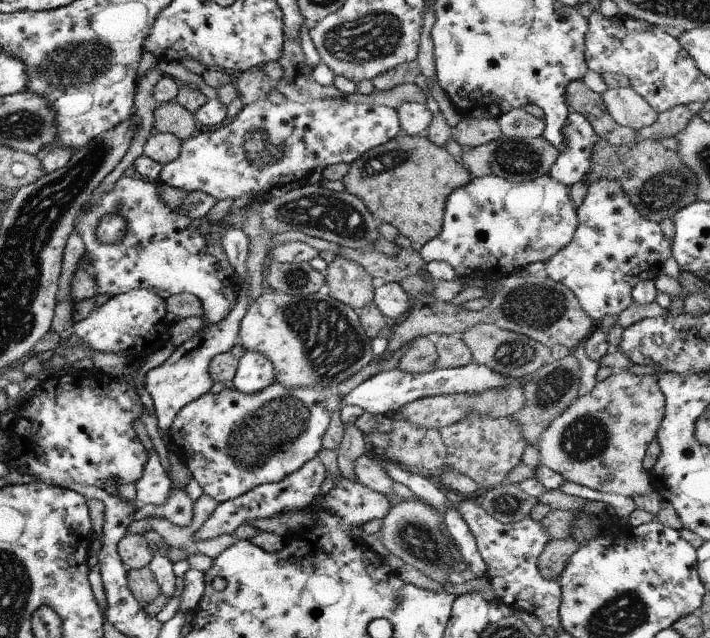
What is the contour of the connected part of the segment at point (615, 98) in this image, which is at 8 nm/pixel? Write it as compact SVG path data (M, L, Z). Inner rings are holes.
M630 86L608 88L600 96L607 114L621 126L637 131L645 126L651 126L657 118L657 112Z

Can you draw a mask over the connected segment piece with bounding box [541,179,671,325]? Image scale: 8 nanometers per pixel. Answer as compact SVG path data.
M601 179L586 187L585 198L576 208L577 226L571 242L544 262L541 274L569 288L581 310L597 325L603 316L615 316L627 308L635 284L662 274L661 264L671 255L671 247L659 224L635 212L617 182Z

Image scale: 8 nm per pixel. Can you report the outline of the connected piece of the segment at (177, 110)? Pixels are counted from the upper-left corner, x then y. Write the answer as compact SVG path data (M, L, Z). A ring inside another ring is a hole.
M175 100L156 106L153 110L153 131L171 133L181 140L191 137L195 130L194 115L179 106Z

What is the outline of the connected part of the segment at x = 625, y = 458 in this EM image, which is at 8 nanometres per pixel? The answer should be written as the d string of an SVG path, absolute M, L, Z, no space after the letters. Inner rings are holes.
M617 370L601 382L596 382L591 391L578 396L567 408L551 421L536 442L539 459L543 466L555 472L565 481L571 481L591 490L600 490L623 496L647 494L652 490L648 473L641 466L647 444L656 435L665 412L665 398L657 386L657 373L635 375Z

